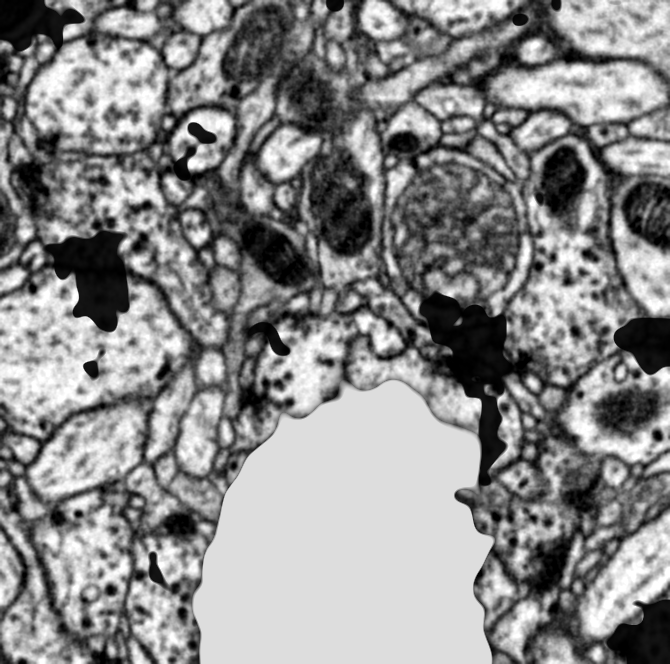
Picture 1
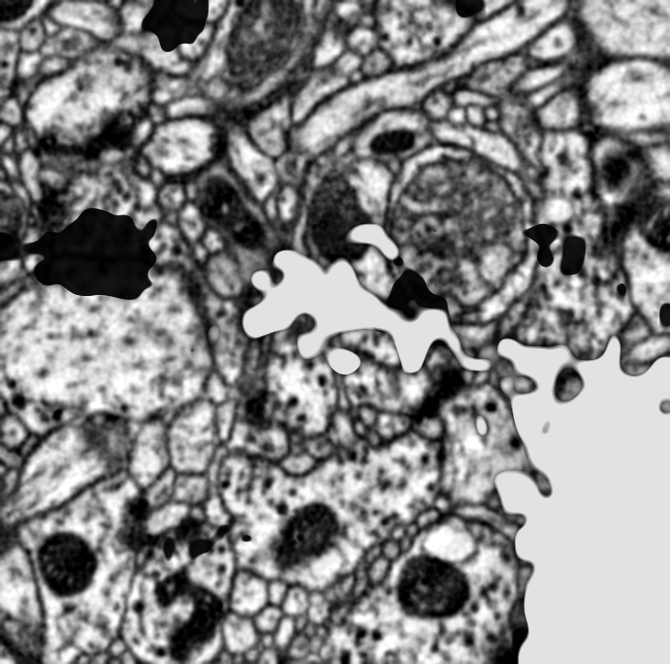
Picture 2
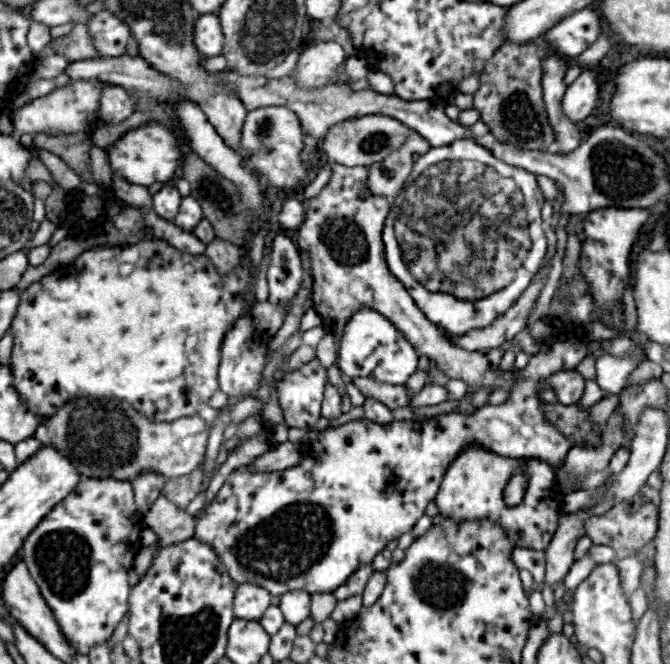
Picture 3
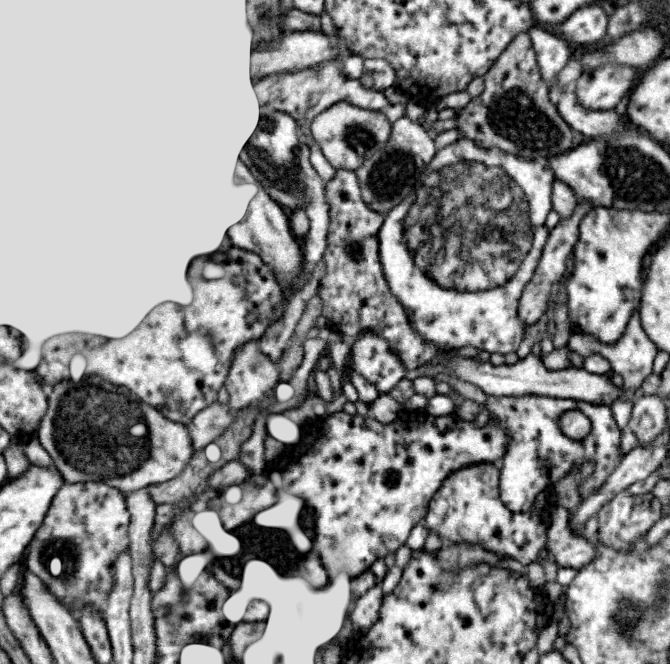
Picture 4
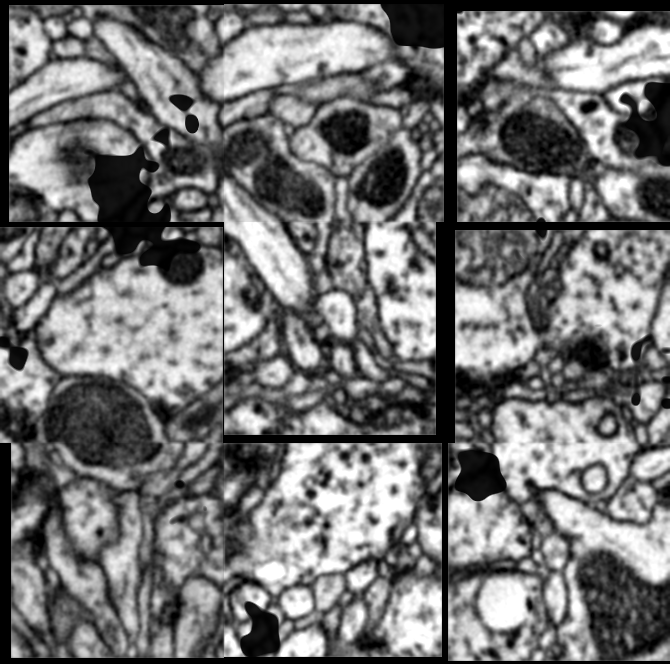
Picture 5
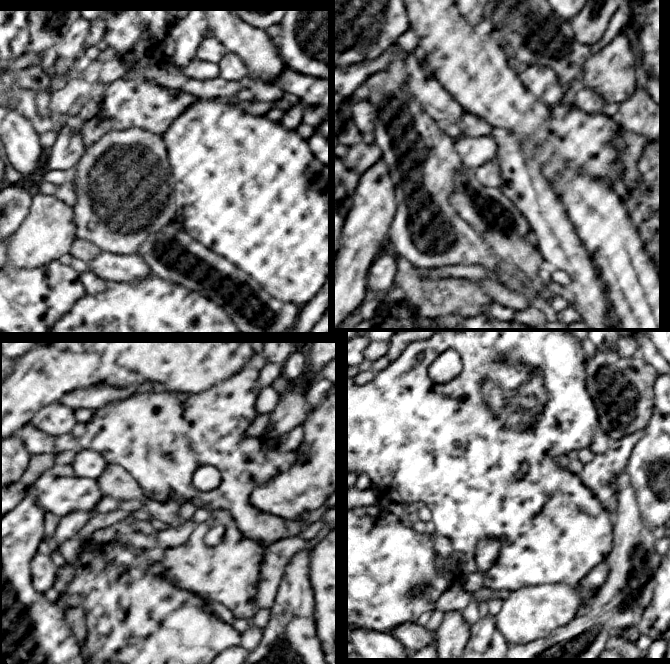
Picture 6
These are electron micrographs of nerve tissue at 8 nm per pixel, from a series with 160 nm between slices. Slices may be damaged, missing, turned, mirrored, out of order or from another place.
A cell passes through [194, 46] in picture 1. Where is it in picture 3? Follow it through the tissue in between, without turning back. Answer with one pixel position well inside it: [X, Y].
[208, 36]

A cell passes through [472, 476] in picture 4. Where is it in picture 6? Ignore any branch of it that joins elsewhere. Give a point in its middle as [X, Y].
[226, 573]

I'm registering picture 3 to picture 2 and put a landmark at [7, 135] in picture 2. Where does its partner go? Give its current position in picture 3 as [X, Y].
[7, 135]

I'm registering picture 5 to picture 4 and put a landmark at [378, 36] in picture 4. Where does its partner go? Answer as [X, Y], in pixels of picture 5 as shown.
[375, 40]

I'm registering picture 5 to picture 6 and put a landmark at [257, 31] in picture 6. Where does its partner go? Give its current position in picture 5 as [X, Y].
[32, 235]

